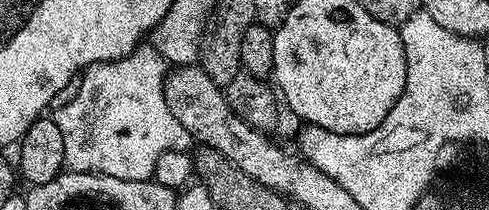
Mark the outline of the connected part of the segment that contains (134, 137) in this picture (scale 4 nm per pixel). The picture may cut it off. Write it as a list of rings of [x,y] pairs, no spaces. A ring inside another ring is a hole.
[[[151,45],[135,47],[121,59],[111,59],[109,63],[92,63],[84,68],[78,79],[78,99],[70,101],[62,110],[63,122],[66,124],[62,133],[65,168],[119,180],[146,180],[151,178],[162,153],[189,150],[194,143],[192,135],[166,105],[165,74],[166,62]]]

